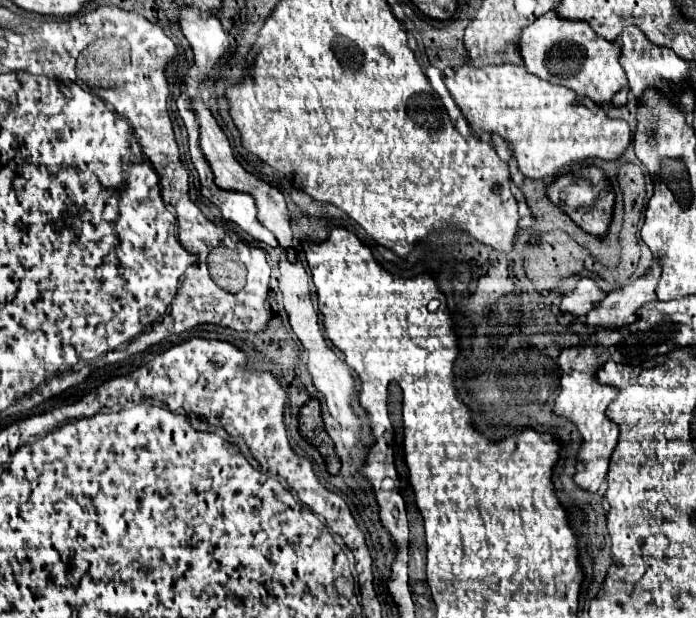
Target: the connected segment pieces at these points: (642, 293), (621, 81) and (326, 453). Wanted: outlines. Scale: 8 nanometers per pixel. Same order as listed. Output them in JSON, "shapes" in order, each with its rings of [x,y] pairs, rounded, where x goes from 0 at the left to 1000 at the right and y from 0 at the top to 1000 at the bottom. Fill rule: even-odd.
{"shapes":[[[[938,413],[938,429],[930,435],[930,442],[915,448],[904,461],[878,471],[866,487],[855,490],[855,497],[841,513],[841,523],[864,526],[872,532],[886,532],[912,523],[918,516],[915,513],[918,497],[944,484],[941,464],[947,455],[947,442],[950,422],[944,422],[944,413]]],[[[797,18],[772,28],[772,34],[754,44],[749,57],[749,89],[760,118],[783,131],[826,144],[832,154],[843,154],[861,170],[878,163],[886,147],[904,144],[904,134],[898,131],[898,115],[889,102],[892,76],[861,60],[843,34],[803,31]]],[[[444,646],[430,668],[430,697],[432,704],[455,720],[464,730],[464,739],[470,746],[470,756],[476,765],[487,765],[490,749],[484,746],[484,733],[478,723],[478,714],[473,710],[467,691],[464,691],[464,675],[461,675],[461,649],[458,646]]]]}

